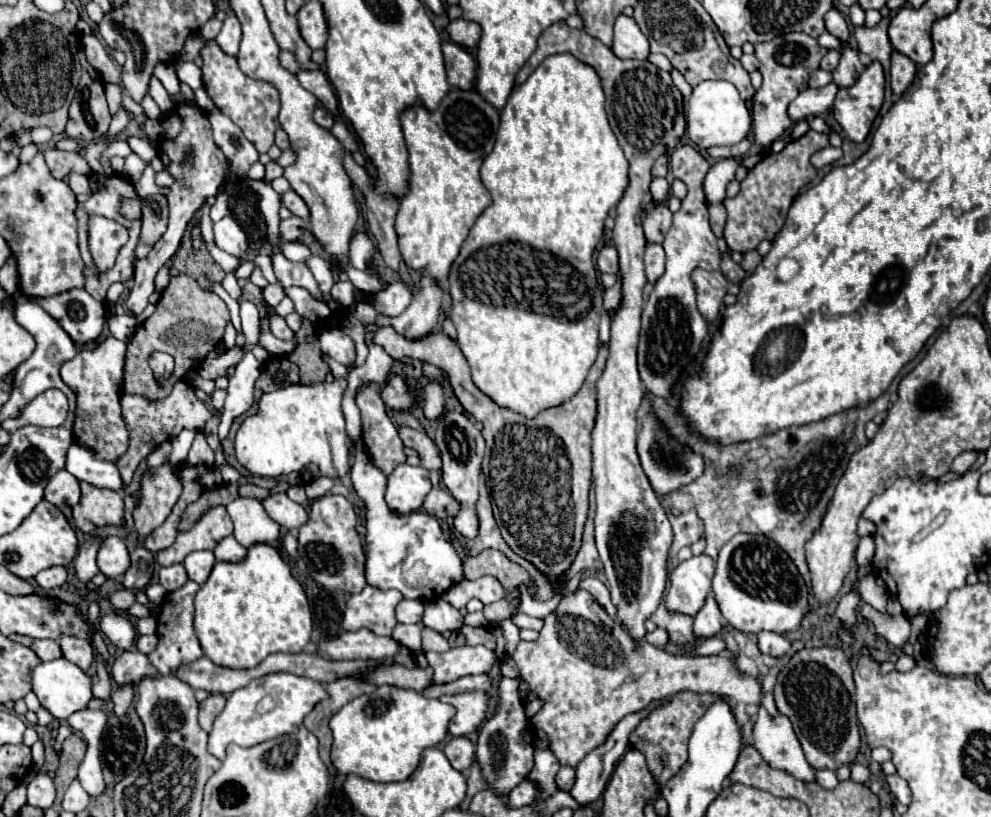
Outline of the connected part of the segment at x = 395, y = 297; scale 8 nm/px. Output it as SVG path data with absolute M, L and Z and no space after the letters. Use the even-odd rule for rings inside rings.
M395 282L395 284L385 286L385 290L373 294L369 298L369 302L381 314L399 316L409 306L411 298L413 298L411 288L407 284L403 284L403 282Z

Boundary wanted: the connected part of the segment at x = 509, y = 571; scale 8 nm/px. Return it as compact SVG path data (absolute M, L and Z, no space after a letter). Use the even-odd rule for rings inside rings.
M461 548L459 556L463 558L463 568L465 568L465 578L477 580L481 576L495 576L509 592L513 592L519 584L527 584L527 572L519 566L513 564L501 554L499 550L483 550L479 556L465 556Z

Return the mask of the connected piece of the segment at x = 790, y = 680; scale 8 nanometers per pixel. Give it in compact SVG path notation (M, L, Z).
M821 646L795 652L781 668L773 694L777 710L791 720L807 762L815 770L837 770L843 764L855 762L855 756L861 748L853 700L855 684L849 658L841 648Z

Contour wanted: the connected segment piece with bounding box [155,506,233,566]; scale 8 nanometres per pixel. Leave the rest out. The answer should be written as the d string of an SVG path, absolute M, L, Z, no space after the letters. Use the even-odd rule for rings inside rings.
M217 506L201 516L189 532L179 532L173 546L155 554L157 564L173 566L185 560L195 550L213 550L225 536L233 534L233 522L225 506Z

